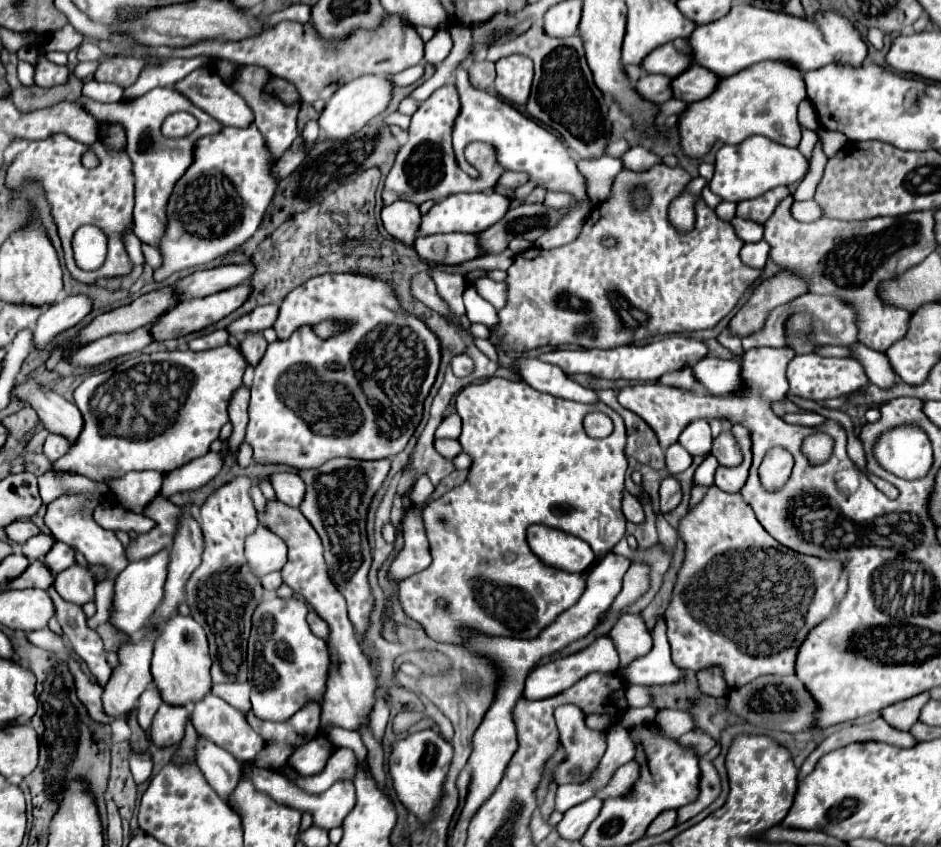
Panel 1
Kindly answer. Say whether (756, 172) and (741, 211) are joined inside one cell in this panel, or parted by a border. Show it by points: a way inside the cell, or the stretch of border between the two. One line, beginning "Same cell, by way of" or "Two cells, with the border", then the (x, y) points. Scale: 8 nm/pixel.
Two cells, with the border (736, 204), (746, 199), (761, 197), (764, 193), (776, 187), (788, 186)

